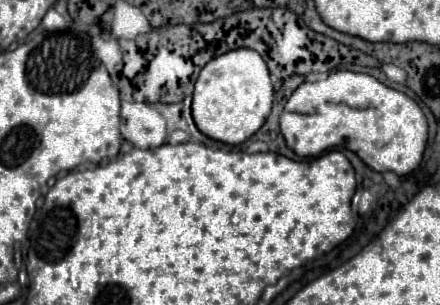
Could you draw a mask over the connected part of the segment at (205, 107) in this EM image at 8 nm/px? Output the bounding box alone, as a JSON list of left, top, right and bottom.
[192,48,274,144]

